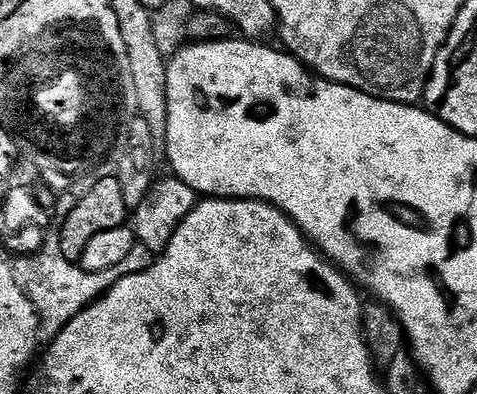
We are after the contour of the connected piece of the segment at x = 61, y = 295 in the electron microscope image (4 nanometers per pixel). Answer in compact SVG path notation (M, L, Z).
M136 243L126 259L118 263L116 267L106 268L104 271L96 271L89 273L81 269L80 271L72 271L72 285L68 285L66 291L56 291L54 283L46 283L48 279L36 277L36 279L20 279L23 289L30 294L30 301L38 308L38 320L40 322L40 333L47 342L56 339L56 335L62 330L66 324L72 319L76 319L76 315L80 315L80 311L84 311L87 307L94 304L106 291L112 286L126 278L128 275L138 274L140 271L146 271L148 267L156 260L156 254L150 248L144 247L143 244Z

